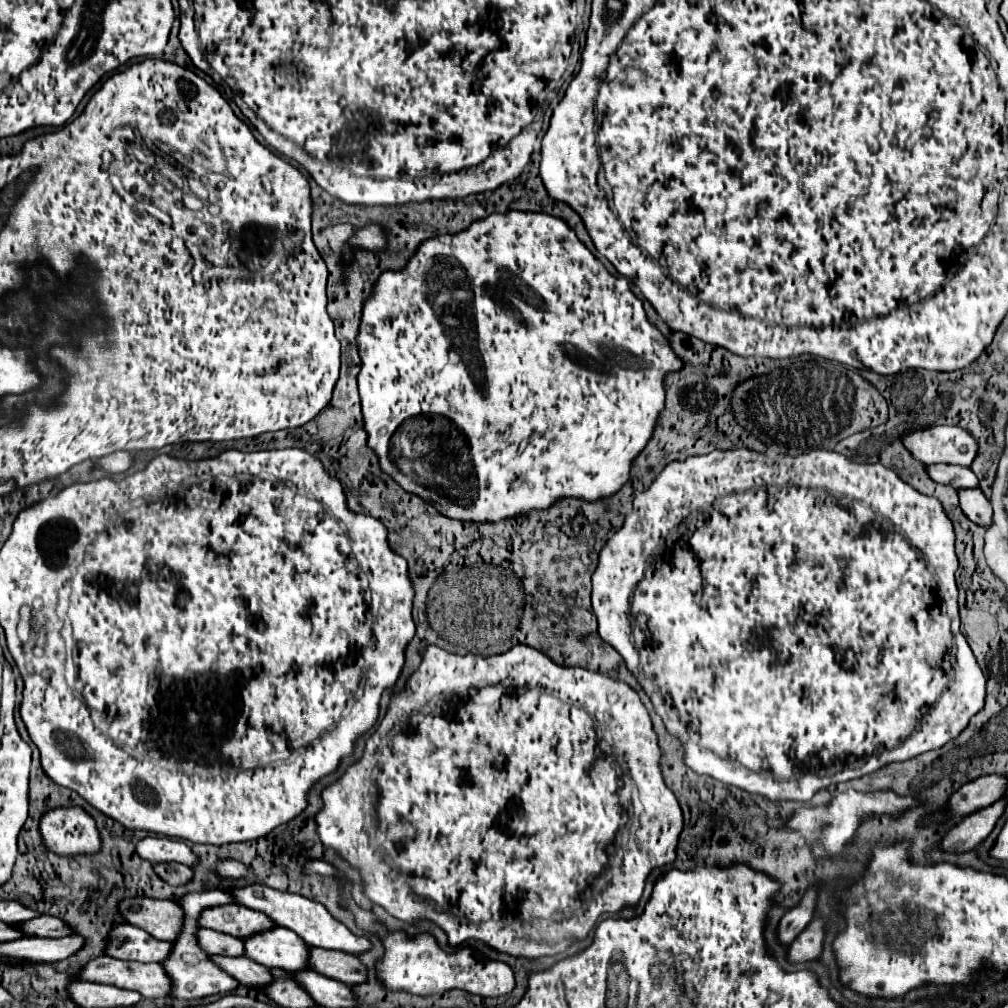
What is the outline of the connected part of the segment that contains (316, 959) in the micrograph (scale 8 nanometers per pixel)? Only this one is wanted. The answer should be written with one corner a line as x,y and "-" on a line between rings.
309,948
309,960
319,974
345,982
349,986
367,982
367,968
357,956
325,948

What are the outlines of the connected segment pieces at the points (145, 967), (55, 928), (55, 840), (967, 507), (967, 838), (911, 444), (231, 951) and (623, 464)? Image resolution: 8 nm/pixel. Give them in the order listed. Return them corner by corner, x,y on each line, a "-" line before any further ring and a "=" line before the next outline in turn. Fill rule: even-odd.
101,956
93,958
79,976
87,982
135,990
145,998
165,998
171,994
171,978
163,972
161,964
125,962
111,956
=
39,916
29,920
27,924
19,924
19,928
29,934
29,936
49,936
49,938
61,938
61,936
71,936
73,930
69,924
65,924
63,920
55,918
55,916
=
55,808
41,818
39,830
47,848
61,856
93,854
101,844
95,820
83,808
=
979,488
973,490
959,490
959,500
965,516
979,524
979,526
991,526
993,524
993,510
989,500
979,492
=
1001,798
999,802
965,816
959,824
955,824
949,830
949,834
941,842
941,848
949,852
973,850
977,844
981,844
991,834
997,820
1005,812
1005,806
1007,806
1007,800
=
933,426
927,430
911,432
903,436
907,450
923,464
957,464
971,466
979,444
975,438
959,426
=
209,928
199,930
199,944
211,954
243,956
243,940
241,938
219,934
219,932
209,930
=
515,210
477,220
469,226
469,230
459,234
435,236
419,246
417,254
409,260
403,272
383,272
373,288
371,298
363,306
363,320
357,342
361,356
359,394
365,430
369,434
369,446
379,456
381,470
389,474
403,490
421,496
423,500
431,502
443,516
455,520
497,522
509,516
527,514
533,508
547,510
565,496
577,496
591,502
615,494
629,480
631,460
645,448
655,430
655,422
659,412
663,410
665,400
663,376
683,366
681,358
675,356
671,346
667,344
667,338
647,322
643,304
629,290
629,282
625,278
611,276
563,220
541,212
-
439,256
451,256
451,260
459,260
459,264
467,268
467,276
471,276
471,296
475,296
475,348
471,348
471,352
469,348
467,352
459,352
459,348
451,344
451,336
447,336
447,332
439,328
439,320
435,320
435,312
431,312
431,304
427,304
427,288
423,288
423,276
427,276
427,268
431,268
431,264
435,264
-
393,464
399,468
399,472
393,472

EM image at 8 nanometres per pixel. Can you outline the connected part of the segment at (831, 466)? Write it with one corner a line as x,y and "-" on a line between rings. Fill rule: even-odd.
747,448
713,450
711,454
705,454
705,456
691,456
685,462
671,462
645,492
635,496
633,510
629,512
623,528
615,532
615,536
605,544
605,548
599,554
599,566
597,566
595,574
593,574
593,612
595,612
597,622
599,622
599,636
623,656
627,668
635,674
639,684
649,694
649,698
651,698
651,702
655,706
655,712
663,718
667,730
683,742
683,746
685,746
685,764
691,770
695,770
697,774
707,774
707,776
719,780
723,784
737,786
737,788
741,788
745,792
761,794
761,796
765,796
769,800
807,802
807,800
811,800
811,796
819,788
825,788
825,786
837,784
837,782
847,782
851,778
861,778
865,774
871,774
871,772
879,770
881,766
885,766
889,762
911,760
911,758
915,758
915,756
919,756
923,752
937,750
937,748
945,746
951,738
959,736
967,728
971,716
975,716
983,708
985,676
983,676
981,668
977,666
965,636
959,630
961,620
959,620
958,587
955,581
955,572
958,566
957,556
955,556
953,524
947,518
947,514
943,512
941,502
937,498
933,498
933,496
919,494
909,484
905,484
893,470
887,470
881,464
857,464
857,462
833,452
833,450
813,450
811,454
801,454
801,456
795,456
795,458
791,458
791,456
773,456
771,458
767,454
751,452
-
937,700
939,700
939,716
927,716
927,714
933,712

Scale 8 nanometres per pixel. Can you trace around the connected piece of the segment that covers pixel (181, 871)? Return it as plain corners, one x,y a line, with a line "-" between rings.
155,864
153,866
155,872
171,886
181,886
181,884
187,884
191,878
193,878
193,870
189,870
187,866
183,864

